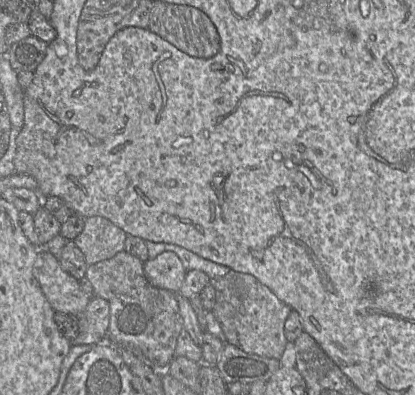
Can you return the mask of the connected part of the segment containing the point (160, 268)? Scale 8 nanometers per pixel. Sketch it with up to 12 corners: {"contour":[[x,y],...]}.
{"contour":[[174,252],[144,263],[154,287],[180,294],[187,271]]}

